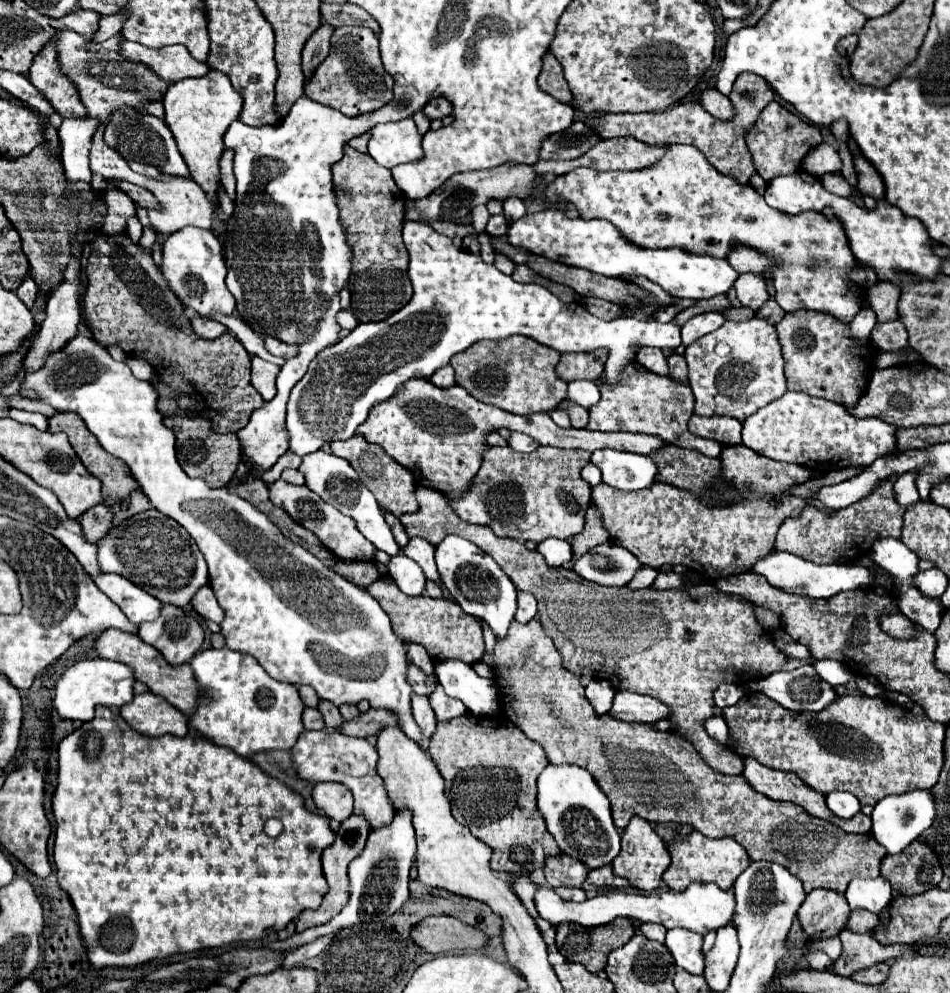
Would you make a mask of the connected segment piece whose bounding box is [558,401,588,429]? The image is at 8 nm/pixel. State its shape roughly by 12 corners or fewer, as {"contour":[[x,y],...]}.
{"contour":[[560,401],[558,407],[566,409],[572,427],[584,429],[588,413],[572,401]]}

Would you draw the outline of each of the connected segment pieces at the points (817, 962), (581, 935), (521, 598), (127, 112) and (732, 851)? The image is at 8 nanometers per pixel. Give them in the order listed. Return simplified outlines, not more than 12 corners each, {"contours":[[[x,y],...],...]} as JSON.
{"contours":[[[806,953],[810,967],[826,971],[832,959],[826,953]],[[614,919],[594,929],[556,927],[556,947],[566,961],[590,973],[634,935],[632,921]],[[518,591],[516,621],[536,617],[536,599],[530,591]],[[116,109],[104,143],[126,161],[190,177],[168,125]],[[698,831],[670,841],[662,879],[672,891],[694,881],[730,889],[750,865],[732,837]]]}

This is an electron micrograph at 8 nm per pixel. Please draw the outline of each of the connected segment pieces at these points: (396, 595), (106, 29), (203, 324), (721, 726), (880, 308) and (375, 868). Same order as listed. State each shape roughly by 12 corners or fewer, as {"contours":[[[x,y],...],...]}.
{"contours":[[[364,587],[404,643],[434,663],[480,661],[480,621],[448,599]],[[126,11],[104,15],[94,35],[96,43],[118,35],[128,19]],[[192,317],[190,327],[202,339],[216,339],[228,331],[222,323]],[[710,717],[706,733],[728,747],[728,725],[722,717]],[[880,281],[868,287],[878,323],[898,319],[900,291]],[[410,813],[368,835],[350,863],[350,899],[326,925],[266,949],[294,951],[408,901]]]}

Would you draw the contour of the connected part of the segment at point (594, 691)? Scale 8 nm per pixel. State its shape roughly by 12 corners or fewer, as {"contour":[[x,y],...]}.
{"contour":[[592,679],[586,697],[598,715],[612,707],[614,689],[606,679]]}

